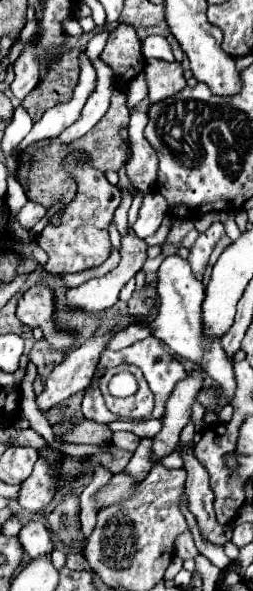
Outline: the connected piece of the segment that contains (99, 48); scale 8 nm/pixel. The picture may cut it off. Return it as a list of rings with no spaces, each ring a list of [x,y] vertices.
[[[104,30],[98,34],[95,34],[88,42],[88,45],[86,47],[86,53],[91,61],[94,61],[101,55],[106,45],[108,35],[109,31]]]

